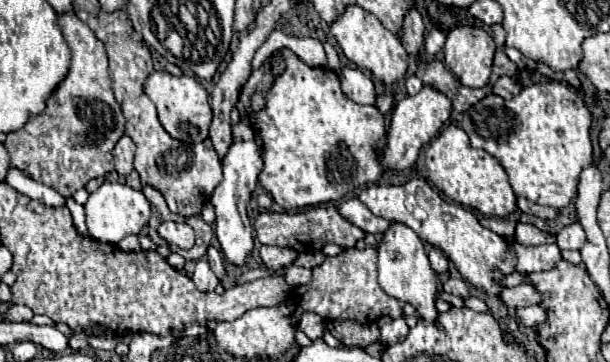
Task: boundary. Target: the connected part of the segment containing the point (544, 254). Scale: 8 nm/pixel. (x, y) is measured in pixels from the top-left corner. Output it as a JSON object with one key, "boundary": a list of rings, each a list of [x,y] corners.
{"boundary":[[[508,238],[512,248],[518,254],[518,272],[540,272],[540,270],[550,270],[554,264],[560,260],[560,248],[556,244],[544,244],[544,246],[522,246],[514,244],[514,238]]]}

